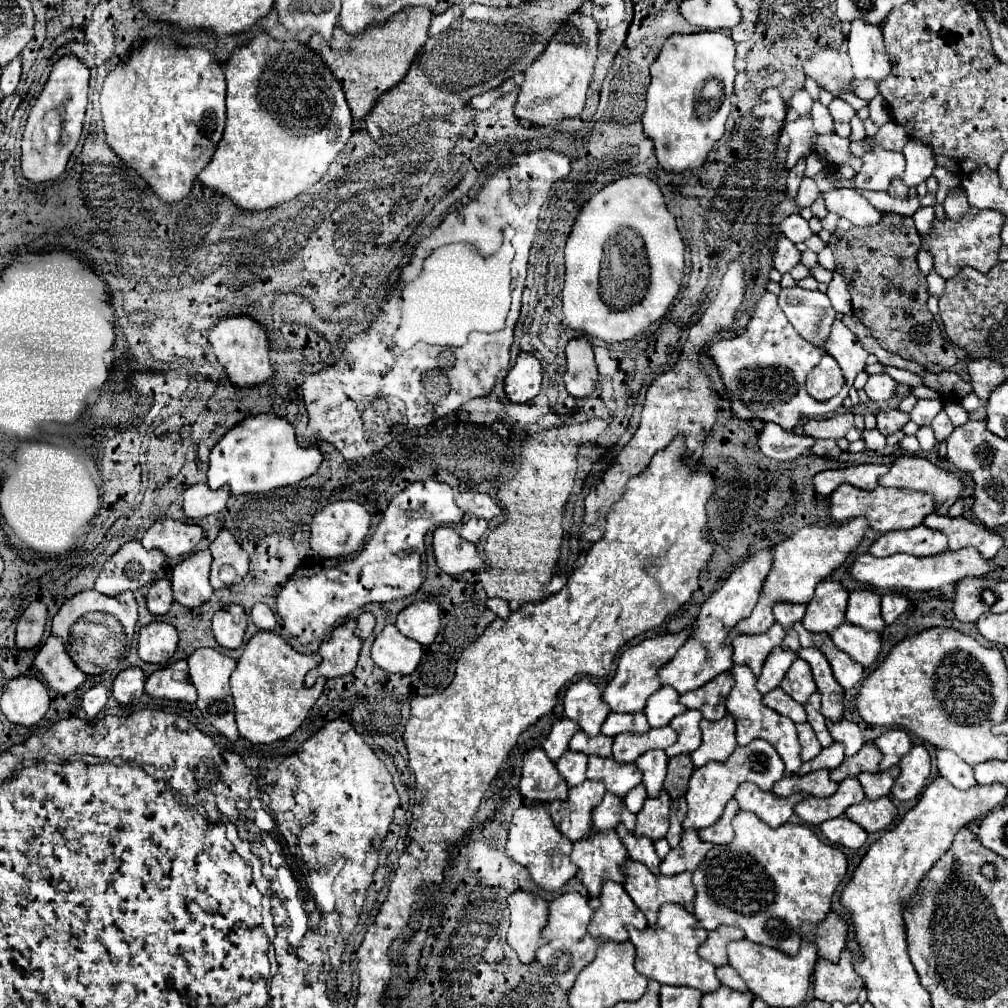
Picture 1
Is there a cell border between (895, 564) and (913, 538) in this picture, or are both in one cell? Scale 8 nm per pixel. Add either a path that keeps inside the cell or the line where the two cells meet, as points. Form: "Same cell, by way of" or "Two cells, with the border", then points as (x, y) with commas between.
Two cells, with the border (869, 554), (877, 558), (889, 557), (890, 555), (895, 554), (908, 554), (916, 557), (929, 557), (932, 555), (943, 553), (944, 551), (948, 550)

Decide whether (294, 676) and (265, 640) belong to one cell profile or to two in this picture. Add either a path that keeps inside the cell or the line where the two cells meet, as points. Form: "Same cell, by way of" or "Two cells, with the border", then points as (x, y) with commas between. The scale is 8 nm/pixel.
Same cell, by way of (278, 660)

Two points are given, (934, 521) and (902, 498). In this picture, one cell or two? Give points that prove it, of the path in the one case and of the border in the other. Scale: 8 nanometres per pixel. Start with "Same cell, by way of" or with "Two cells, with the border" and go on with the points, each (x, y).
Two cells, with the border (923, 524), (924, 519), (928, 515), (930, 515), (930, 513), (935, 512)

